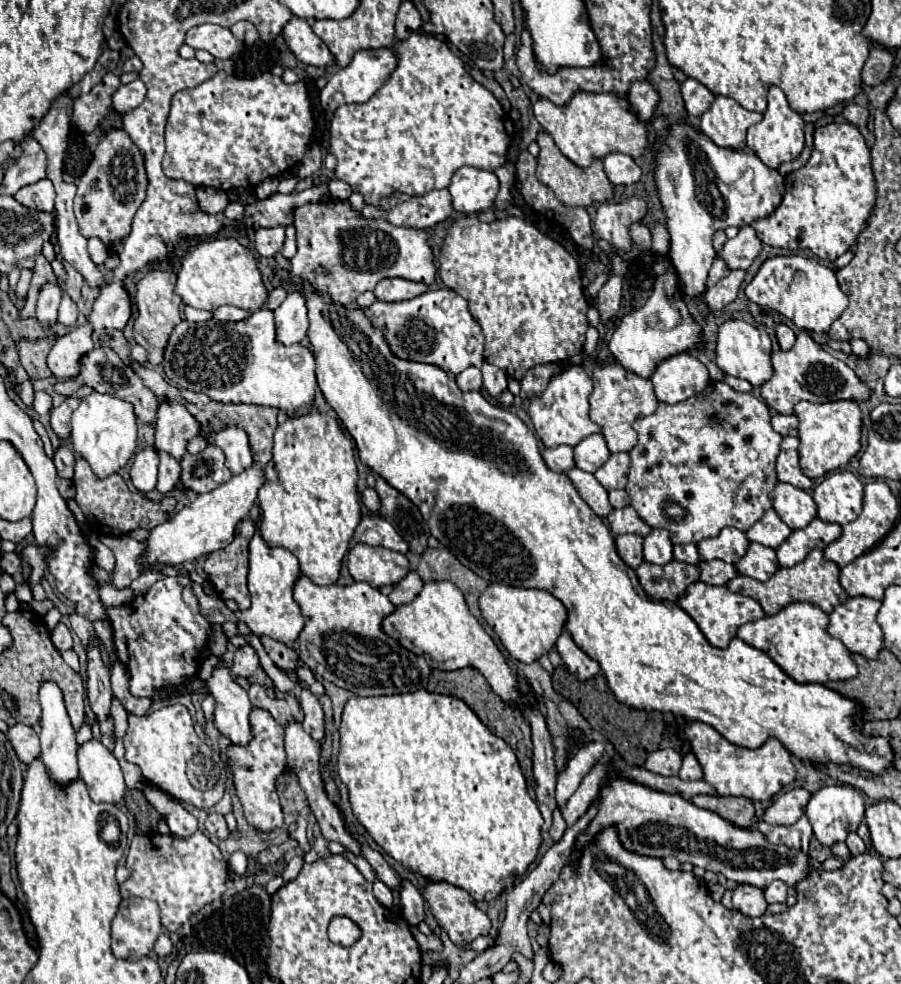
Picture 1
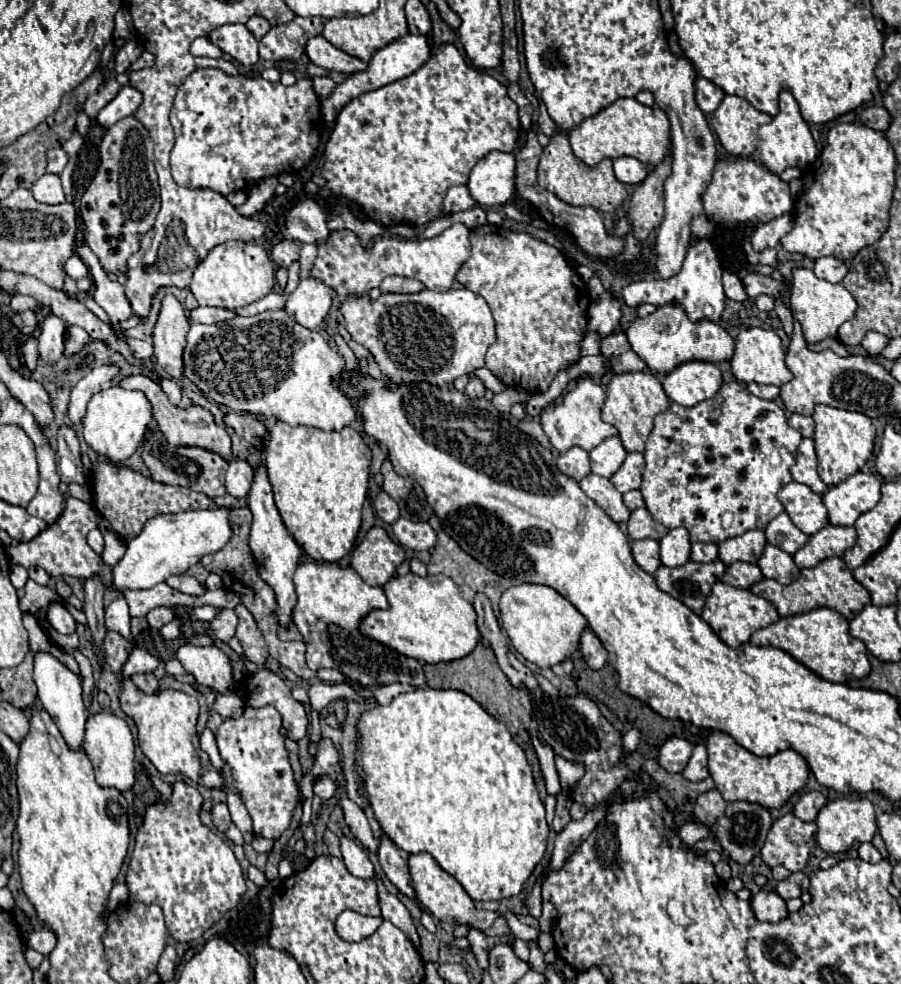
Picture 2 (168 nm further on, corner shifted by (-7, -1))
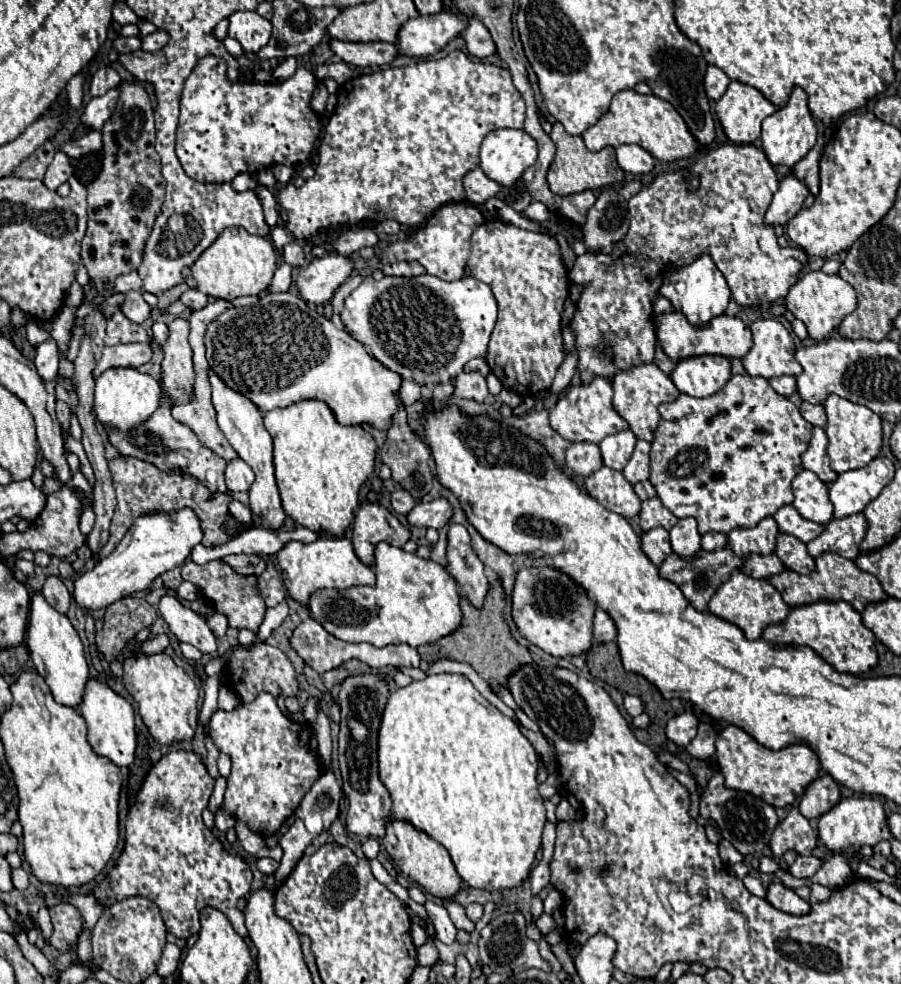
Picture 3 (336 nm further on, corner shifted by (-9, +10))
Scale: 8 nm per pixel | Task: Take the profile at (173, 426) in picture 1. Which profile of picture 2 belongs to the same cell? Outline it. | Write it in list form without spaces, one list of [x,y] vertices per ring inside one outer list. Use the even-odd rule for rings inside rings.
[[[163,378],[163,380],[161,380],[161,388],[163,388],[163,392],[167,394],[169,402],[171,402],[173,406],[179,406],[179,402],[181,402],[181,388],[179,388],[179,384],[173,382],[173,380],[169,380],[169,378]]]

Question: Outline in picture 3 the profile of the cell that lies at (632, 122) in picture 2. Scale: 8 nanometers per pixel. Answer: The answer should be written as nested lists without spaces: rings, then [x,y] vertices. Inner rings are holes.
[[[633,89],[619,91],[611,101],[609,113],[603,115],[581,137],[589,151],[601,151],[607,145],[619,147],[623,143],[635,143],[635,145],[641,145],[659,161],[669,161],[669,163],[693,157],[701,149],[695,137],[691,137],[687,123],[683,121],[683,117],[677,113],[677,109],[671,103],[655,95],[639,95]]]

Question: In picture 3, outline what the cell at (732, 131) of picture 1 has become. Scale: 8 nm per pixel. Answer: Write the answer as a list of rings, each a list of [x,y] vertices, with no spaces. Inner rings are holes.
[[[731,81],[725,95],[715,103],[715,113],[717,113],[717,119],[723,125],[723,131],[729,137],[729,141],[733,141],[733,143],[753,143],[761,135],[761,121],[765,117],[769,117],[771,113],[775,113],[775,105],[755,87],[739,83],[739,81]]]

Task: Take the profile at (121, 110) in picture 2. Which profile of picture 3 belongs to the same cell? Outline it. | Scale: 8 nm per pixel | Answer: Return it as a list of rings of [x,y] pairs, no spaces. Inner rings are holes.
[[[111,89],[111,91],[107,91],[107,93],[101,95],[101,97],[93,97],[93,99],[83,107],[81,121],[83,121],[89,129],[99,131],[99,129],[103,127],[103,123],[111,117],[111,113],[113,113],[113,109],[115,109],[115,103],[117,103],[117,97],[119,97],[119,91],[117,91],[117,89]]]

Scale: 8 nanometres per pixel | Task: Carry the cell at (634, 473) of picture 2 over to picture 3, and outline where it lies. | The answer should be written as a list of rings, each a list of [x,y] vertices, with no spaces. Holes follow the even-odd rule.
[[[637,441],[633,457],[623,469],[623,475],[631,485],[649,479],[649,449],[651,449],[649,441]]]

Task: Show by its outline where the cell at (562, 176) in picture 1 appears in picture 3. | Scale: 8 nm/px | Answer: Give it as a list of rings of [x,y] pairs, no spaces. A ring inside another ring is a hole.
[[[561,123],[553,125],[551,131],[551,139],[557,145],[557,153],[555,153],[555,161],[549,169],[547,181],[549,181],[549,189],[555,195],[573,195],[573,193],[581,193],[585,189],[599,189],[605,187],[609,183],[619,183],[623,181],[623,171],[615,161],[615,149],[613,147],[605,147],[597,153],[589,151],[583,143],[581,137],[573,137],[569,135]]]

